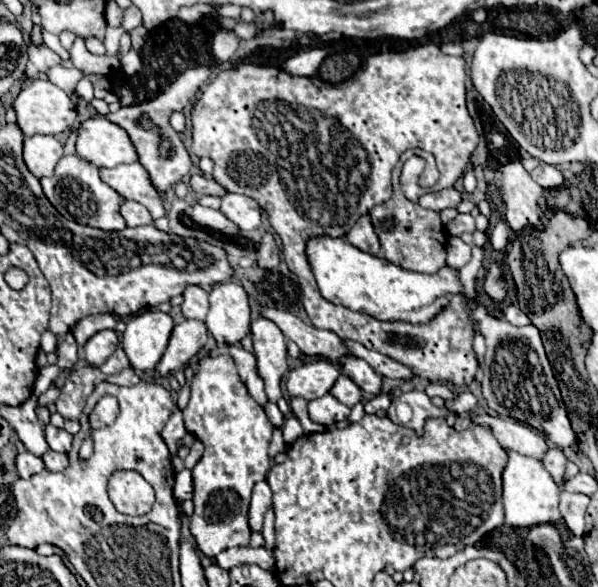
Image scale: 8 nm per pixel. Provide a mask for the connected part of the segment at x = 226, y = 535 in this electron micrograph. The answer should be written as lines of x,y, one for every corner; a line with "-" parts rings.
203,355
197,361
197,373
191,377
191,399
183,409
183,419
187,431
205,445
205,453
193,467
193,503
195,513
191,517
191,533
195,543
207,557
215,557
229,547
249,547
251,529
247,523
251,491
255,481
263,481
271,463
267,457
269,439
273,425
267,419
263,407
247,393
245,383
237,373
237,365
229,355

